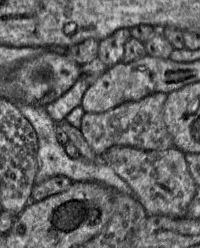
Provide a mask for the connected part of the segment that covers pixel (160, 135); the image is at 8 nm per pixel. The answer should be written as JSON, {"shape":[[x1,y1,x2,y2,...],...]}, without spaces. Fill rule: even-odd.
{"shape":[[153,93,138,101,125,102,100,113,87,113,82,116,80,131,97,156,113,146,129,146,144,151,175,148,163,119,163,106,166,93]]}

